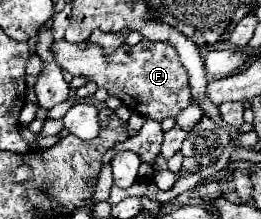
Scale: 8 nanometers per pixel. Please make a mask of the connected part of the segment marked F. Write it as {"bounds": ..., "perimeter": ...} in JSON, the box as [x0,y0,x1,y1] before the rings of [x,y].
{"bounds":[50,40,192,122],"perimeter":[[[56,40],[50,50],[56,64],[72,76],[84,76],[86,80],[96,82],[100,88],[106,88],[108,94],[120,98],[132,112],[150,116],[158,122],[168,116],[176,118],[176,114],[192,102],[188,74],[178,60],[178,52],[168,42],[140,40],[136,46],[122,44],[110,56],[104,56],[100,46],[86,42],[70,44],[66,40]]]}

